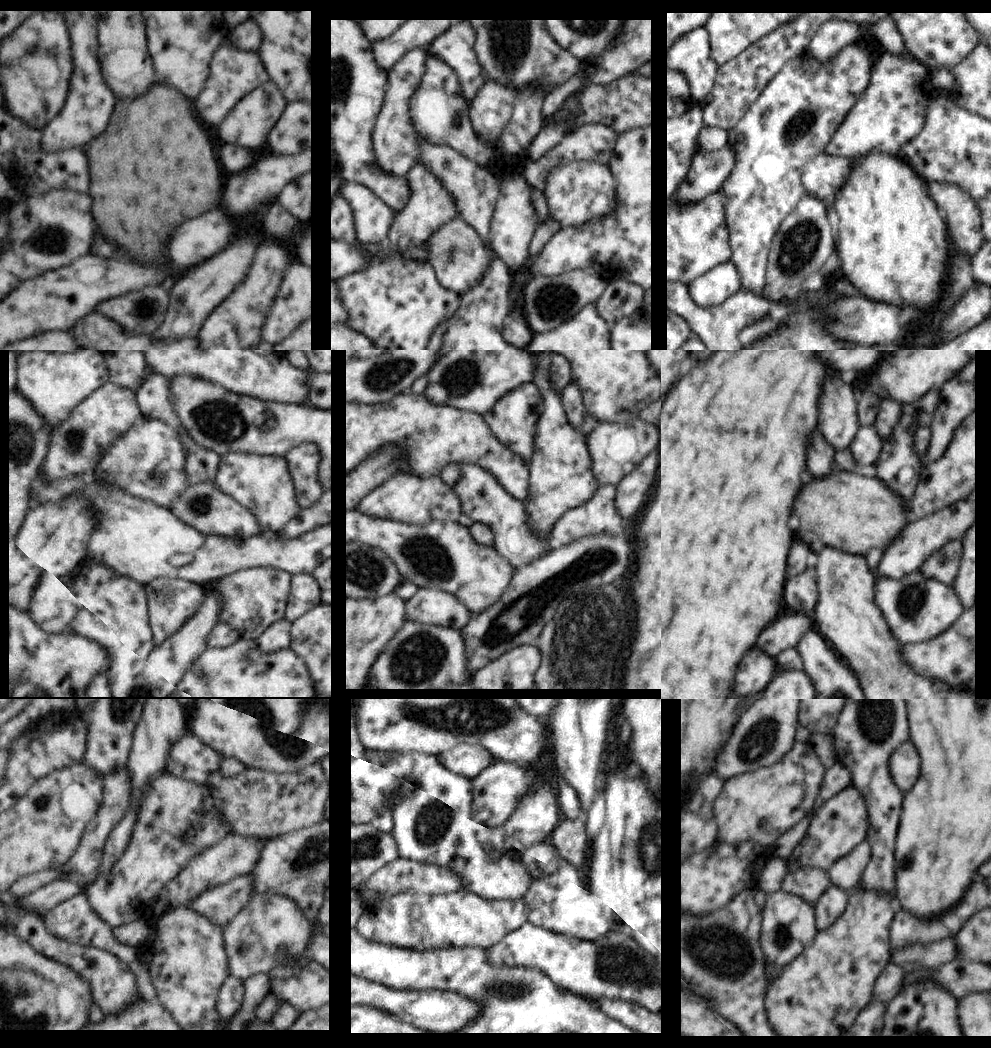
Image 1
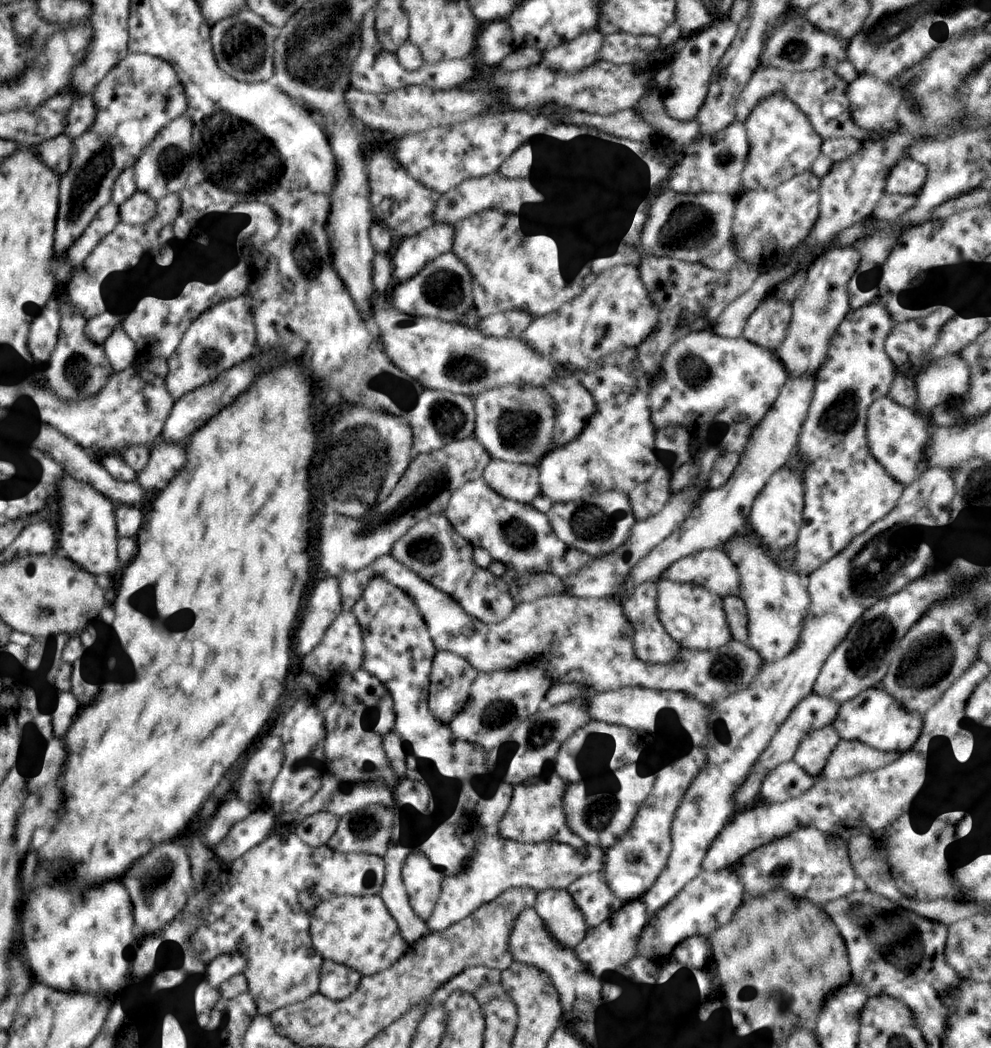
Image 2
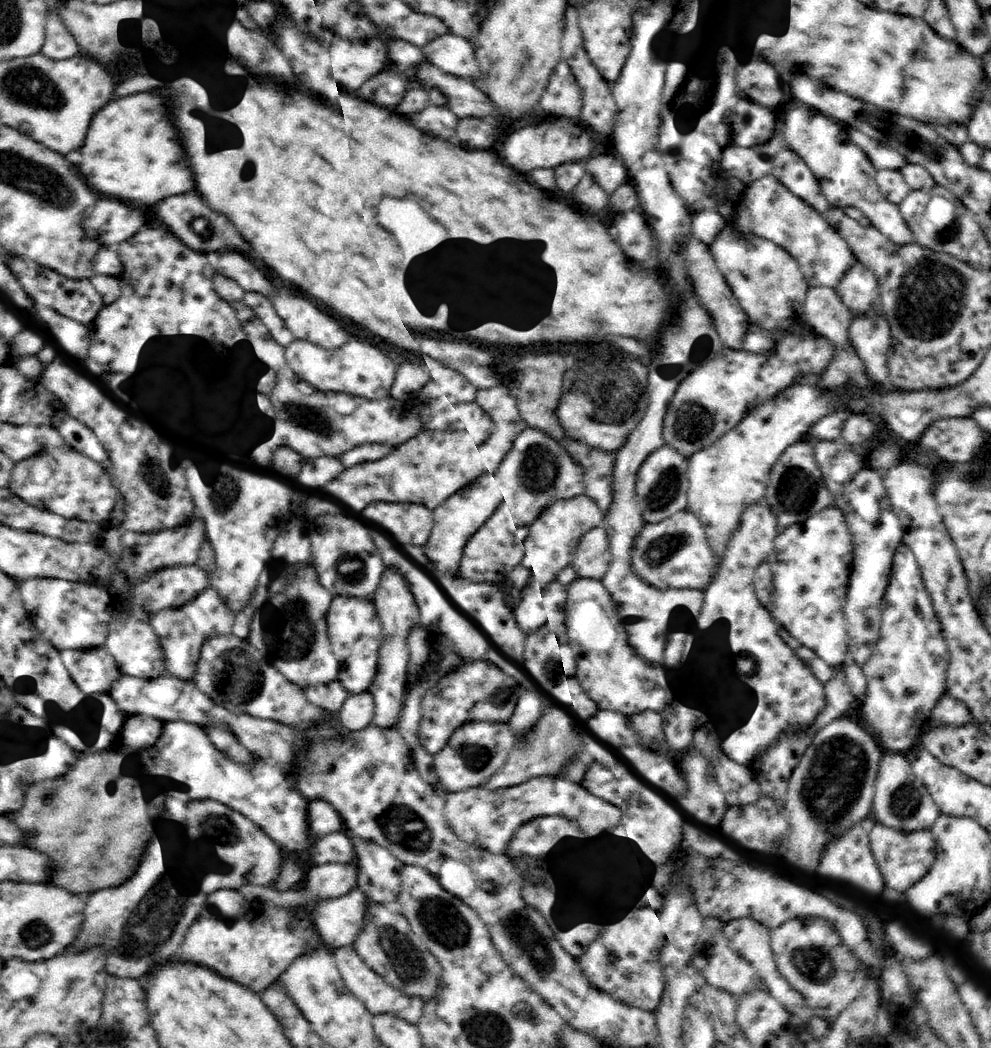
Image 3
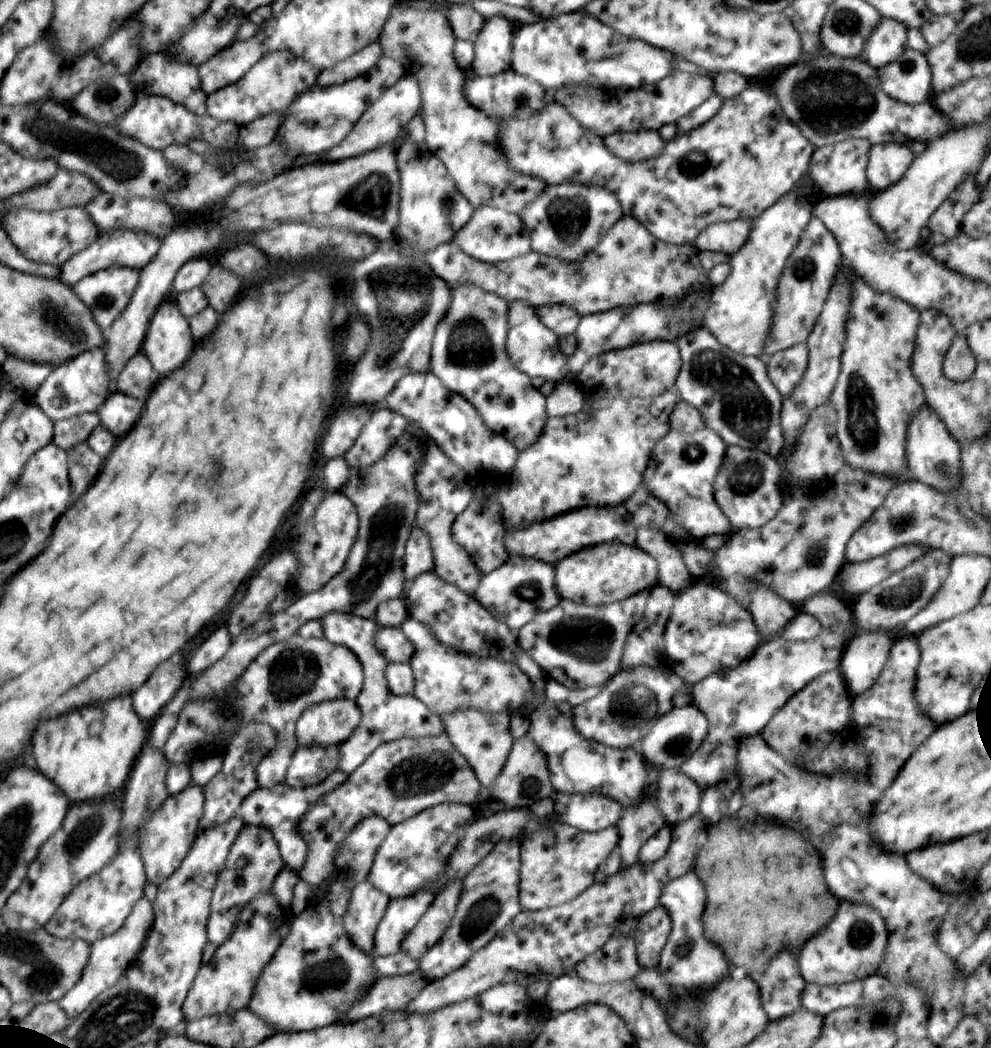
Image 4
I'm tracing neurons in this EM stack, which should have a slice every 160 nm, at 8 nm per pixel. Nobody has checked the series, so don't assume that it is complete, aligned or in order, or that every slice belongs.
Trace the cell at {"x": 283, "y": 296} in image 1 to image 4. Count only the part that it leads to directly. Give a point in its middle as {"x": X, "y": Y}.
{"x": 579, "y": 646}

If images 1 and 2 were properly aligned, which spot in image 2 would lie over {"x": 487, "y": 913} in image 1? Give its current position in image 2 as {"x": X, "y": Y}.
{"x": 496, "y": 197}

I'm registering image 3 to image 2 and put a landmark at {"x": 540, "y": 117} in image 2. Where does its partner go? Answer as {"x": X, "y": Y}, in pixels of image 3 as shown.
{"x": 958, "y": 600}

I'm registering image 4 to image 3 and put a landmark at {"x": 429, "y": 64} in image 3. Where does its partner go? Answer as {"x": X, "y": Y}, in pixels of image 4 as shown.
{"x": 62, "y": 424}

